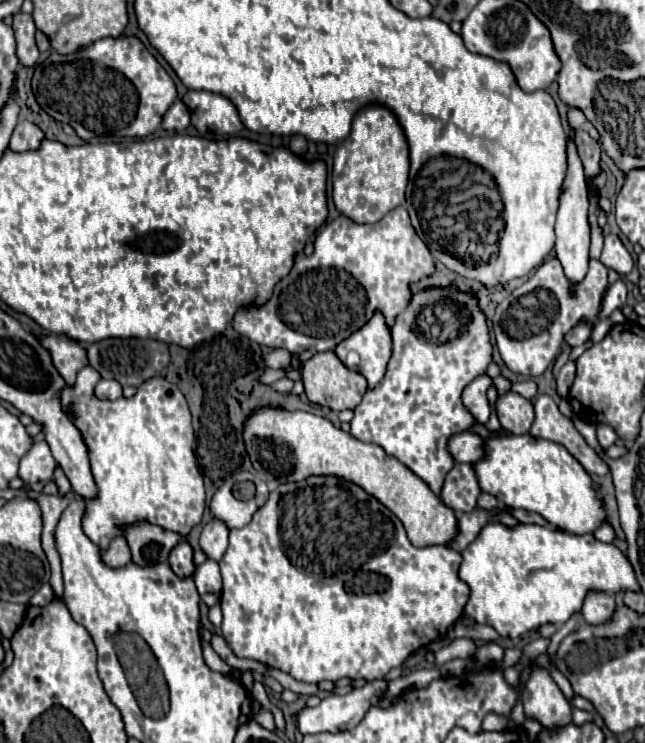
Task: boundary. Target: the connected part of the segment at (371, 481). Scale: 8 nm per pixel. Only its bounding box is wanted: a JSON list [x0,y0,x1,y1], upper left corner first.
[243,407,455,547]

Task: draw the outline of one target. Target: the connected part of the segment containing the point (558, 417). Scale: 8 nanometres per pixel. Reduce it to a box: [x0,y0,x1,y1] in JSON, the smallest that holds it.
[529,395,609,475]

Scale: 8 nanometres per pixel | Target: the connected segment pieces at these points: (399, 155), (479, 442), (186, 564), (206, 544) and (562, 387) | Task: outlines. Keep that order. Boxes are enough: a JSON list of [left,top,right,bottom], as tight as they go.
[[333,105,409,223],[449,433,485,463],[169,543,195,579],[201,519,229,561],[555,361,575,399]]

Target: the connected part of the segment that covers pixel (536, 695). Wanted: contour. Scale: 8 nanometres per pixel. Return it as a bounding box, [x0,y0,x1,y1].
[523,665,571,727]

